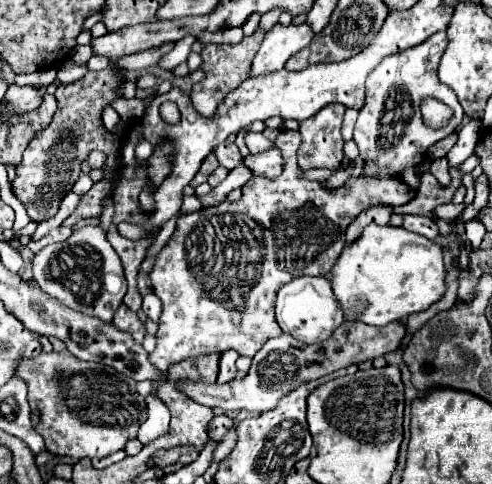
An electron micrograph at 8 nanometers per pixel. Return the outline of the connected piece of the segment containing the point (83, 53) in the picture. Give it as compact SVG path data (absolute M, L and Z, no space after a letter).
M87 44L87 46L77 46L75 50L73 50L73 54L71 54L71 60L75 62L75 64L87 64L87 60L93 56L93 52L91 52L91 46Z

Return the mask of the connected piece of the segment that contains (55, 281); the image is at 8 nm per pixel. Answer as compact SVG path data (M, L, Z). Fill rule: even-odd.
M99 224L99 226L85 226L81 230L75 230L65 242L49 244L33 258L33 278L37 280L41 290L57 298L61 304L81 314L95 316L103 322L113 320L113 314L123 302L123 296L127 292L127 280L123 274L121 258L105 238L107 228L109 226ZM109 276L117 276L117 280L121 282L121 290L117 294L109 292L105 286Z

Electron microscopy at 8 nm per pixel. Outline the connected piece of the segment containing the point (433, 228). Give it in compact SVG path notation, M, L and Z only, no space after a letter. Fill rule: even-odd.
M405 214L403 216L403 228L405 230L411 230L411 232L417 232L429 240L435 240L439 230L437 230L437 224L431 220L431 218L425 218L425 216L415 216L415 214Z

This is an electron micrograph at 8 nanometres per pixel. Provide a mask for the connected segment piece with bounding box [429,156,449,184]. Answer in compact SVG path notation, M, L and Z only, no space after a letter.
M443 156L443 158L437 158L437 160L433 160L431 162L431 174L441 182L441 184L445 184L445 170L449 168L449 162L447 162L447 158Z

